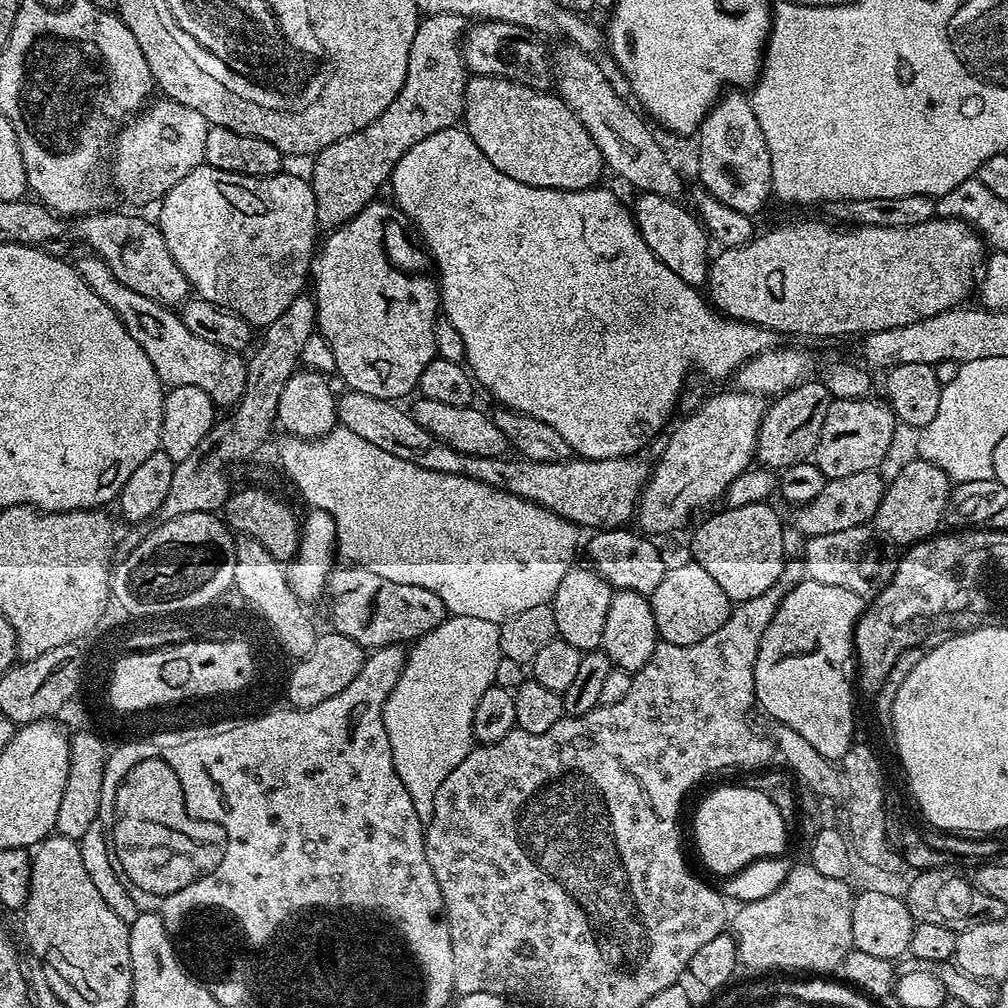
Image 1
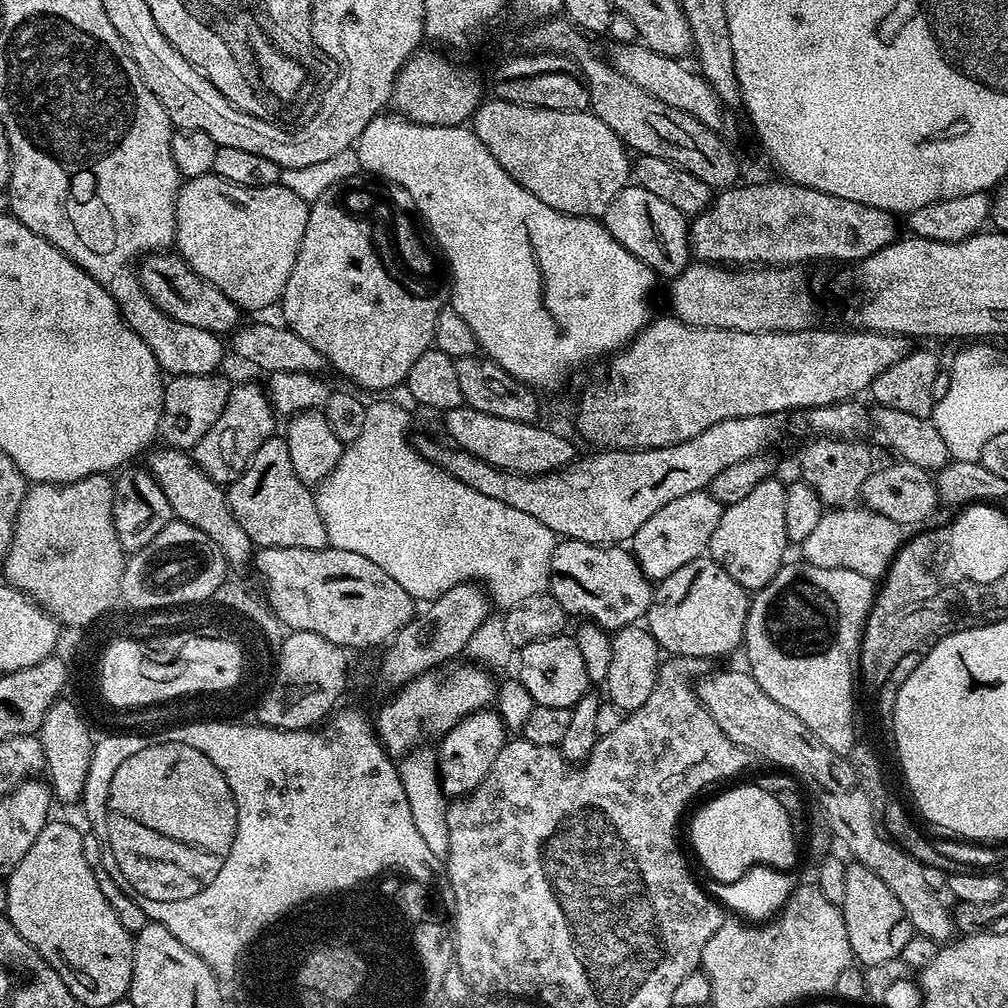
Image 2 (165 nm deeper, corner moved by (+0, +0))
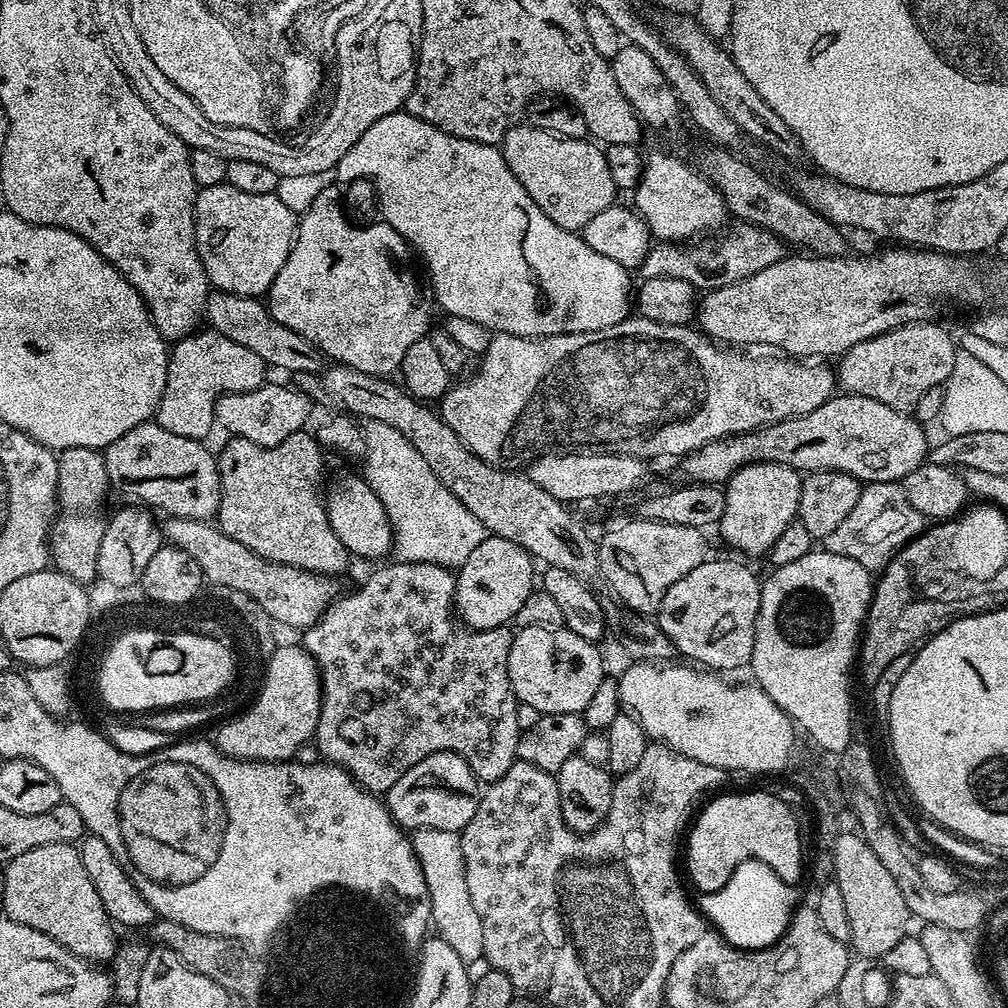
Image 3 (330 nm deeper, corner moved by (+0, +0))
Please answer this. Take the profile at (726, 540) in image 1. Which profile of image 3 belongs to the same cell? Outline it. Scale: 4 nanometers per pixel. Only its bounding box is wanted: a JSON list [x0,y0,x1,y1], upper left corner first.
[718,464,801,557]

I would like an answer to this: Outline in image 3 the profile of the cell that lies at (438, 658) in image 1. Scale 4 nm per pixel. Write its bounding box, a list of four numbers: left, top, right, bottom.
[411,828,484,962]

